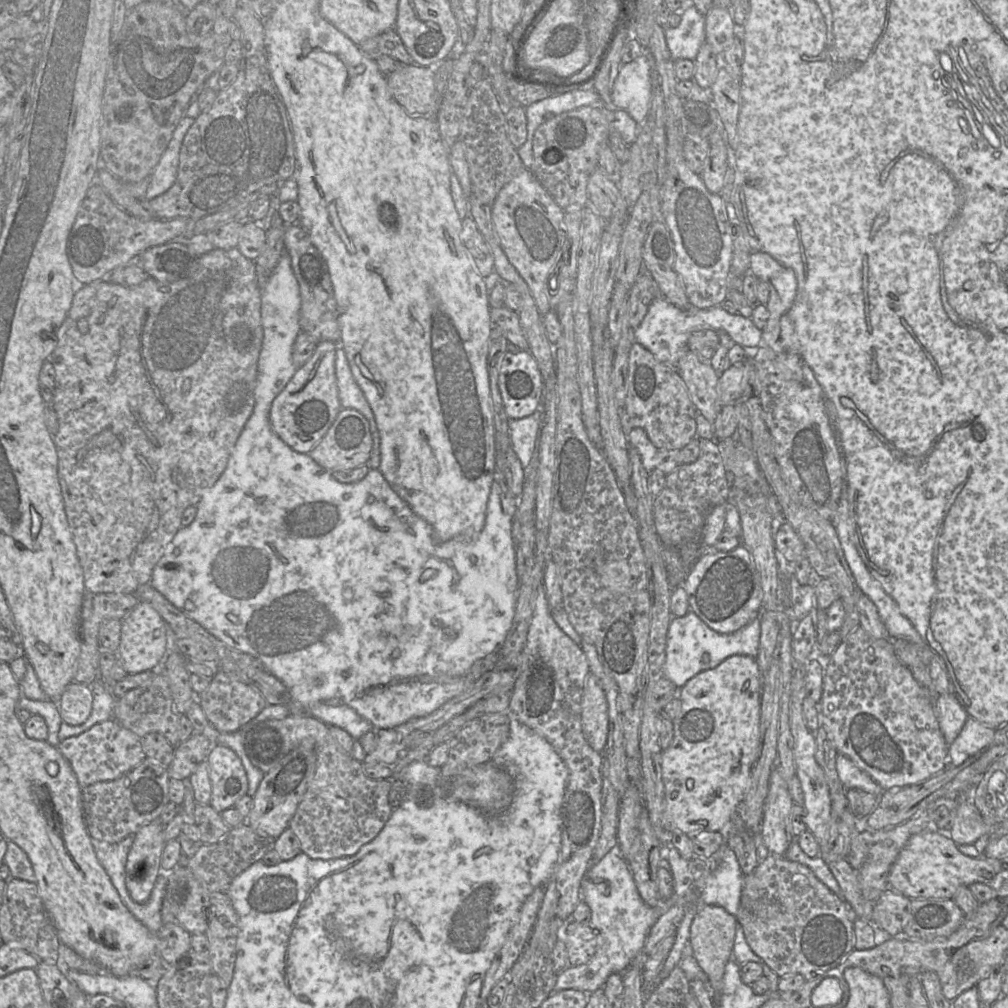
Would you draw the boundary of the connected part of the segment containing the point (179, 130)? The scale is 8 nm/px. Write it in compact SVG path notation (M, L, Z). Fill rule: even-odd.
M186 116L177 125L172 139L150 175L150 183L144 196L146 200L160 196L174 184L182 142L194 121L194 118Z

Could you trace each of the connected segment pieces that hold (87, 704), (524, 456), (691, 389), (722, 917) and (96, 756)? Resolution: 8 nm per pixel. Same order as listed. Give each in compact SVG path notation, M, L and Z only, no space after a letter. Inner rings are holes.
M72 681L57 700L62 722L76 726L91 714L93 693L89 685Z
M541 411L521 419L508 419L511 446L525 469L534 452L537 437L542 425Z
M691 351L679 359L677 372L686 384L691 401L697 410L713 425L722 409L718 395L720 373L711 365L702 363Z
M704 905L700 907L690 926L689 942L692 946L693 956L707 976L709 988L715 998L715 1004L723 988L725 966L733 956L735 933L738 925L736 917L723 907Z
M115 719L94 724L85 732L60 741L57 748L70 763L81 788L96 782L115 780L147 757L142 748L142 739Z

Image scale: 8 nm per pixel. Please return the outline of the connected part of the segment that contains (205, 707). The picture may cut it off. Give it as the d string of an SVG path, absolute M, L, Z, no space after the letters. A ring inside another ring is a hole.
M220 670L210 679L208 688L200 695L196 695L196 699L214 732L221 733L232 733L239 730L268 705L259 691L231 678Z

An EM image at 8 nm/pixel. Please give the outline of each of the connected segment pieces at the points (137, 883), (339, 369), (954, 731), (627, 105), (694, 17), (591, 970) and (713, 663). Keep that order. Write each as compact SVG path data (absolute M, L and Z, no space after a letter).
M155 820L138 830L129 850L125 885L133 901L145 903L153 890L157 876L164 872L160 863L164 846L164 825Z
M339 345L335 354L335 375L341 408L355 409L368 422L376 422L370 404L352 374L346 353Z
M953 692L935 695L934 704L940 730L946 743L950 745L961 732L969 716Z
M648 53L628 63L622 63L611 90L611 101L615 108L626 111L637 123L643 123L649 111L651 98L651 65Z
M695 6L688 7L681 14L681 22L675 28L665 29L665 38L674 60L694 60L702 44L706 42L705 15Z
M619 845L588 869L586 876L582 881L582 900L591 909L592 917L590 926L599 934L599 948L593 959L588 963L580 966L568 966L563 972L559 973L554 992L575 989L587 994L592 994L596 990L604 987L611 974L624 973L630 967L635 957L640 952L643 952L647 935L652 926L663 913L675 905L678 899L683 897L695 882L689 869L689 860L682 858L677 849L672 845L662 846L661 858L666 859L671 867L674 880L674 891L672 896L667 901L663 901L662 905L659 905L658 907L647 905L640 897L628 862L620 854Z
M693 611L682 617L673 617L666 637L666 659L663 666L664 677L676 687L683 687L698 673L713 669L733 655L756 658L761 635L760 619L757 618L731 634L720 634L709 628Z

